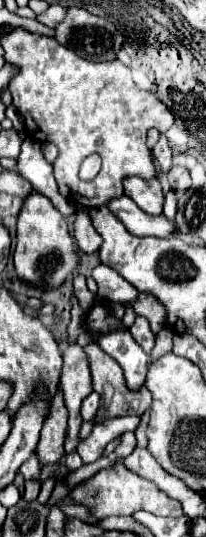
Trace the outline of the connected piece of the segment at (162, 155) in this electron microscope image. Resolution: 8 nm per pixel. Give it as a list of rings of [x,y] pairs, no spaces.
[[[160,136],[158,144],[152,148],[152,152],[154,152],[154,158],[156,158],[158,164],[160,164],[160,172],[168,172],[170,166],[172,166],[172,150],[170,150],[170,146],[168,146],[166,136]]]

